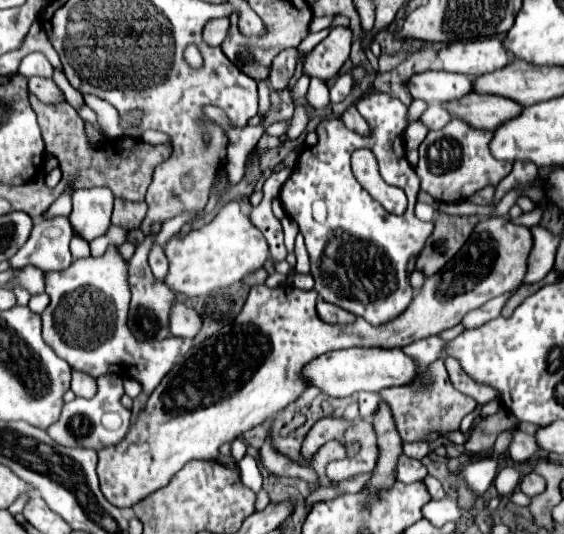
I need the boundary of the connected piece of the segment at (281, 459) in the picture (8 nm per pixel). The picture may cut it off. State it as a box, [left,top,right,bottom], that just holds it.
[260,440,319,485]

